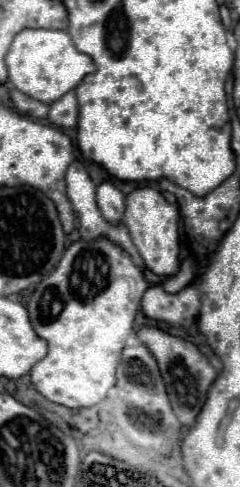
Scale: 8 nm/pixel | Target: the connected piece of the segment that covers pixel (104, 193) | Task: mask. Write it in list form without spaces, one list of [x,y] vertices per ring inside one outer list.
[[[103,182],[97,188],[97,206],[109,224],[121,224],[125,212],[125,196],[111,182]]]

